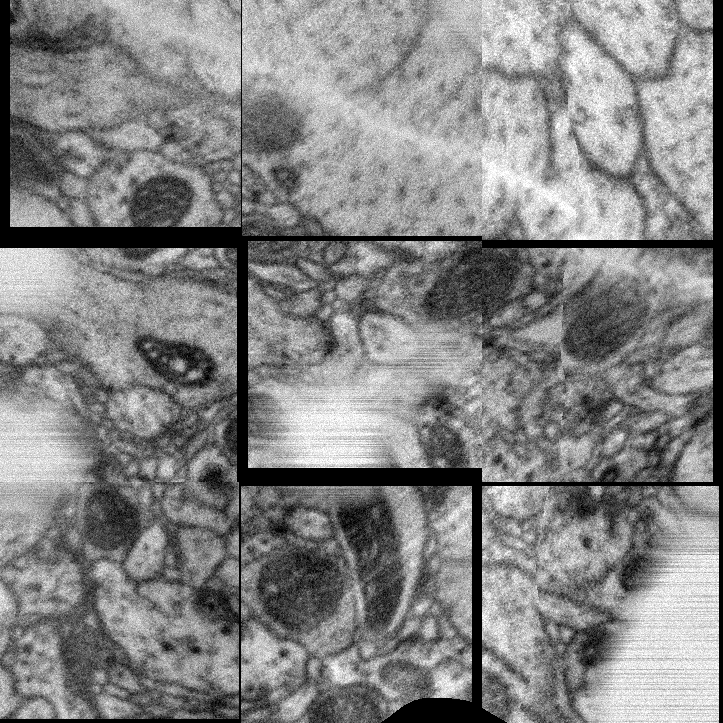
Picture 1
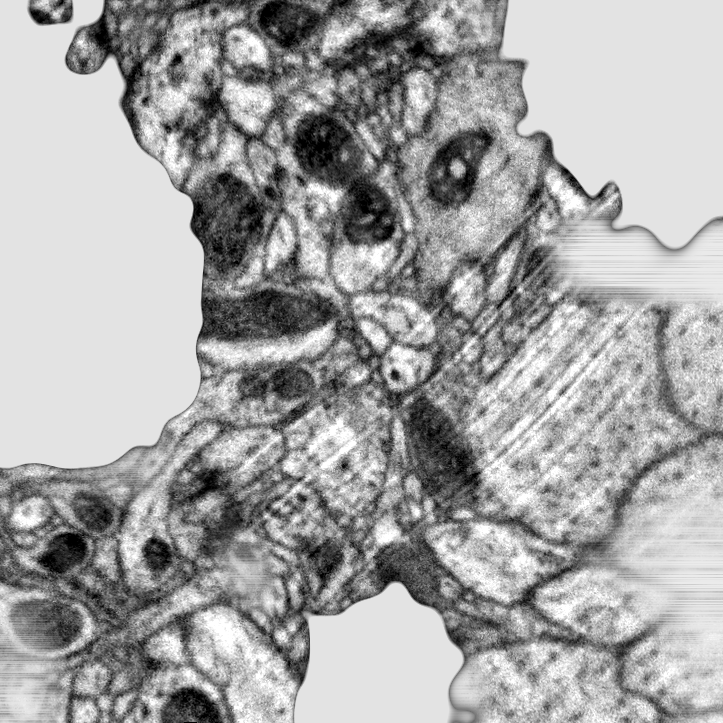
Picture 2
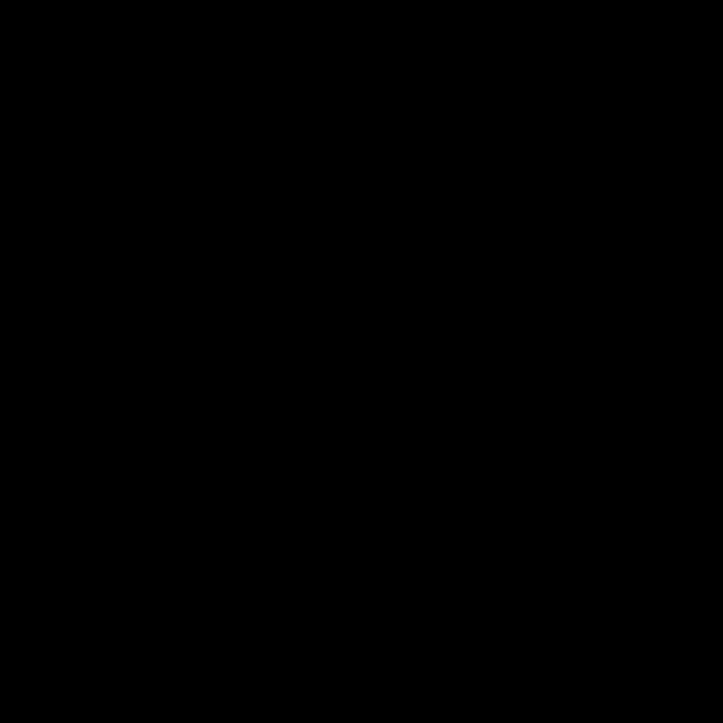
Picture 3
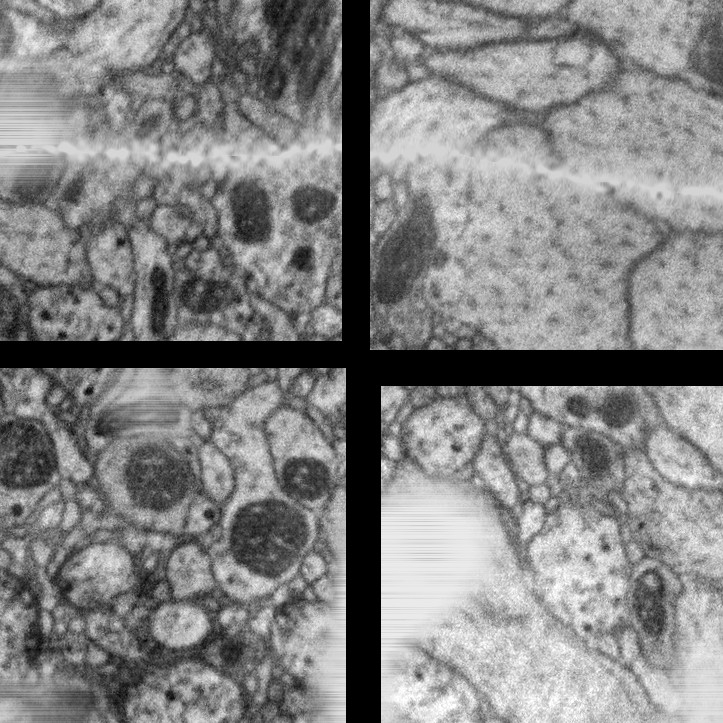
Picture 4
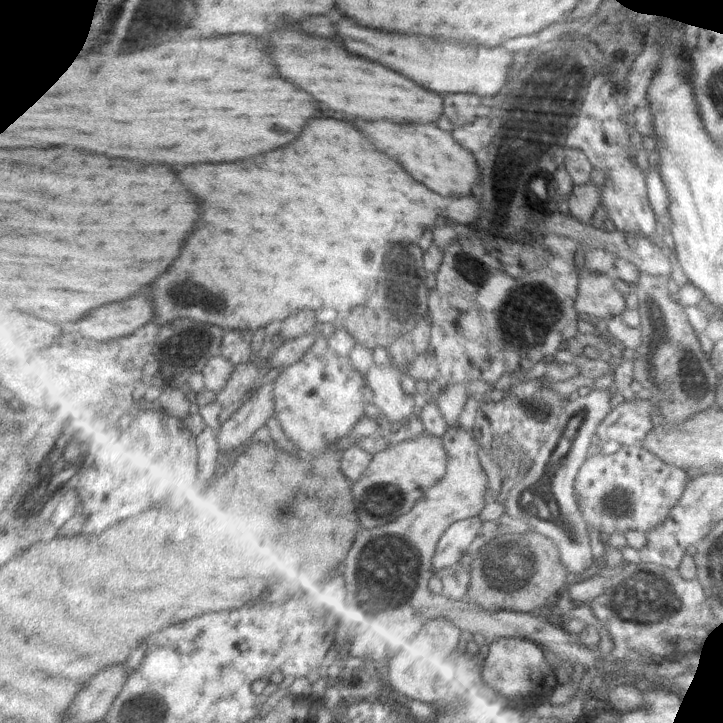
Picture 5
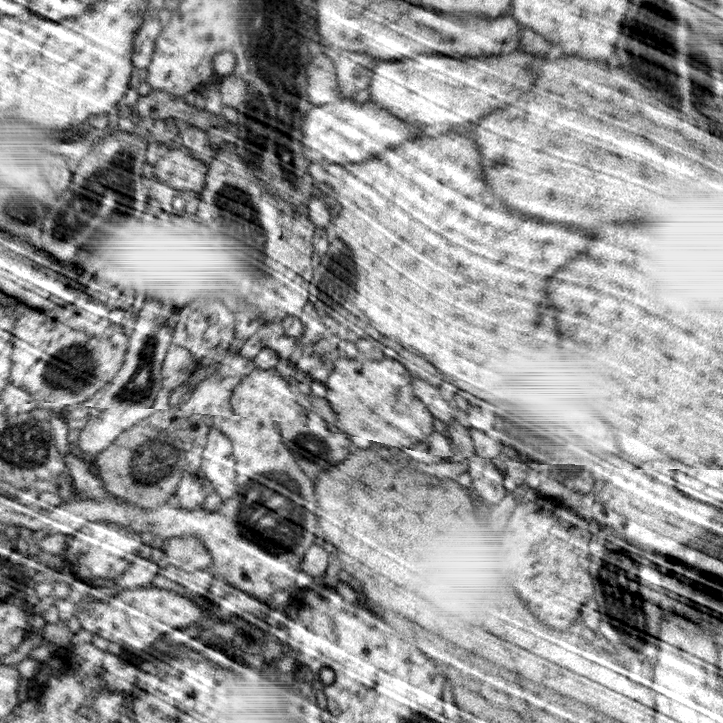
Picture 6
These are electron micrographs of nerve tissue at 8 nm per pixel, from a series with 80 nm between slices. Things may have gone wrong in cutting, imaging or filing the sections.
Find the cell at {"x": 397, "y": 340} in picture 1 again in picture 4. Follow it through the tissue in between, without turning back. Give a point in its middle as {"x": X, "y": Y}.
{"x": 327, "y": 321}

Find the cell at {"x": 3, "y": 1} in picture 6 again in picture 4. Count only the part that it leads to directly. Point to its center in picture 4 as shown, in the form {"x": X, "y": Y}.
{"x": 67, "y": 8}

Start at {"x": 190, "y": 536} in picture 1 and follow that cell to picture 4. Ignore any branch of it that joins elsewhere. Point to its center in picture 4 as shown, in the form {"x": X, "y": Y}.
{"x": 190, "y": 573}

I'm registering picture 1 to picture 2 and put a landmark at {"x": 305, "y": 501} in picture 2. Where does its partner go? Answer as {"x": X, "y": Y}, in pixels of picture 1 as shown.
{"x": 542, "y": 412}

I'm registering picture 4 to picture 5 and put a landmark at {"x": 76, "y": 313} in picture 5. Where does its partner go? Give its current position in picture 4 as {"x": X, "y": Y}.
{"x": 705, "y": 461}

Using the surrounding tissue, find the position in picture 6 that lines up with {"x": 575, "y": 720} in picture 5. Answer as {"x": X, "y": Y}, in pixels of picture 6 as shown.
{"x": 37, "y": 577}

